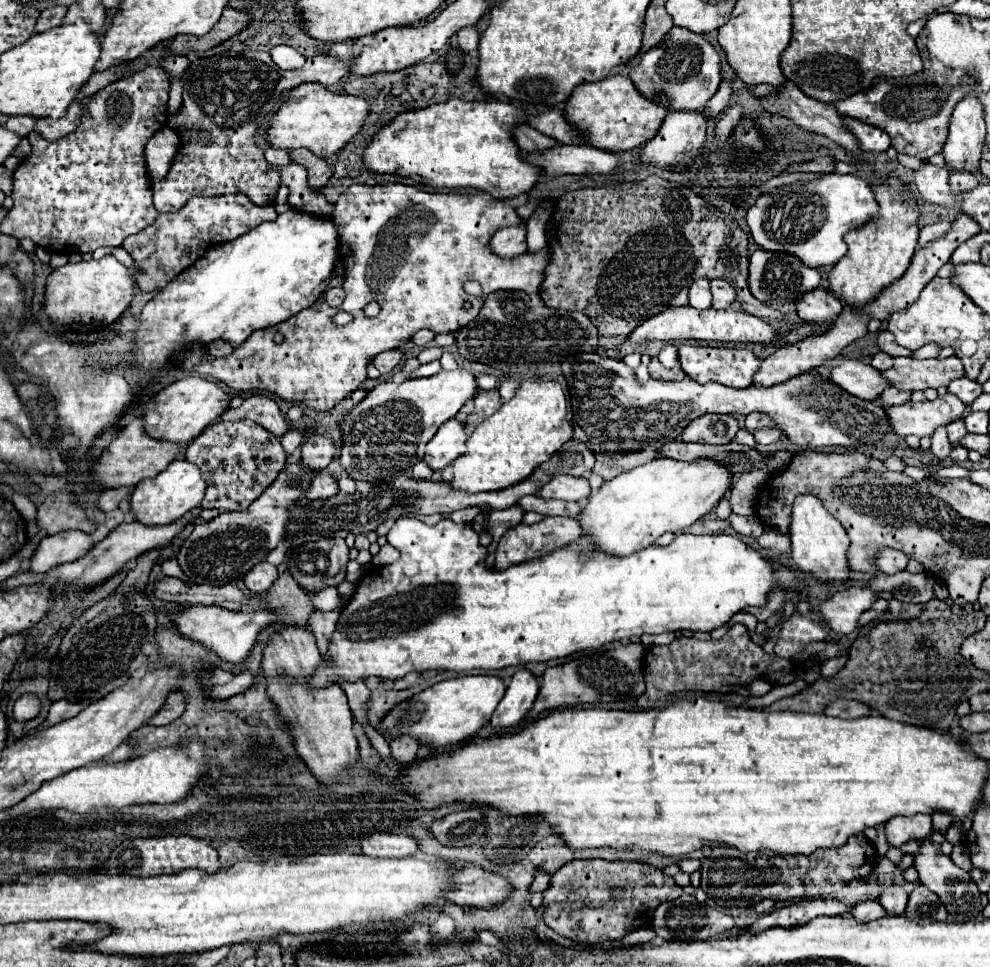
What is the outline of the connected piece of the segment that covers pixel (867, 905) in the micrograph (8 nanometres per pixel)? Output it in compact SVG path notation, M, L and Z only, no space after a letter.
M866 900L866 902L858 902L852 908L852 916L856 916L858 920L864 920L864 922L870 922L870 920L878 920L878 918L888 916L888 912L876 900Z

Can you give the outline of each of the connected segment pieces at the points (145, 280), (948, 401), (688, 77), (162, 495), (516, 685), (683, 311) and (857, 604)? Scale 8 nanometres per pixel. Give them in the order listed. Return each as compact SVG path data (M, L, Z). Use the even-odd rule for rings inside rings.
M218 196L218 198L194 198L176 214L160 214L158 220L136 236L128 236L122 248L134 258L136 286L144 292L162 290L182 270L192 266L206 248L236 240L262 222L276 220L274 206L254 206L246 196ZM202 244L202 246L194 246Z
M944 394L930 402L908 402L902 406L884 406L888 420L898 436L932 436L938 426L946 426L960 418L966 410L954 394Z
M674 26L656 48L638 56L630 68L630 76L642 96L668 98L668 110L672 112L694 112L704 108L720 86L720 56L702 34Z
M174 460L158 476L148 478L134 486L134 492L130 498L130 510L134 514L134 520L140 524L166 526L180 520L192 508L200 506L200 500L204 498L204 488L206 484L200 476L200 470L194 464L188 464L186 460Z
M518 670L512 676L512 682L500 700L496 712L492 714L490 724L494 728L512 728L516 726L532 708L538 696L538 682L536 676L528 670Z
M690 306L668 308L638 328L634 328L628 336L630 342L648 342L648 340L708 340L708 342L772 342L776 332L770 324L760 318L754 318L742 310L696 310Z
M850 586L820 604L816 614L830 626L830 630L838 634L850 634L856 630L860 614L868 610L874 600L876 594L870 588Z

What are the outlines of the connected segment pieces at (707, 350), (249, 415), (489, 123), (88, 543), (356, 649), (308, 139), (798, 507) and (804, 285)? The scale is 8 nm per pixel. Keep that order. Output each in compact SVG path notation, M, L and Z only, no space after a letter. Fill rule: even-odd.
M680 344L678 356L680 356L682 370L698 384L718 382L730 388L748 388L752 386L754 374L760 370L760 358L756 358L754 352L748 348L710 348L710 346Z
M254 394L250 398L246 398L242 402L242 406L236 408L236 410L226 410L222 420L232 420L232 422L252 420L252 422L260 424L262 428L266 428L268 432L272 432L274 436L278 436L278 438L282 438L288 432L286 418L280 414L276 402L272 398L260 396L260 394Z
M452 98L444 104L432 104L422 110L410 110L398 114L386 128L382 128L364 150L364 166L374 174L398 174L406 178L420 178L432 188L476 188L488 192L492 198L504 200L524 192L530 192L540 176L540 168L528 166L520 158L518 146L510 136L514 124L526 122L524 112L512 104L484 100L466 102Z
M66 530L66 532L46 536L38 544L38 548L30 560L30 570L42 574L60 564L74 562L74 560L82 558L92 546L94 546L94 542L92 542L90 534L80 532L80 530Z
M398 518L396 520L396 524L390 528L390 532L386 534L386 540L388 540L388 544L392 544L398 552L400 552L400 558L394 562L394 564L390 564L390 566L382 566L382 568L378 568L376 572L368 572L362 580L360 580L360 584L358 584L358 588L356 588L356 596L352 598L352 602L344 608L344 612L340 614L340 620L338 620L338 624L336 624L336 630L334 630L334 634L332 634L332 638L330 638L330 644L328 644L328 650L326 650L326 654L322 656L322 664L318 666L318 670L314 672L314 676L310 678L310 682L312 682L312 688L326 688L328 684L332 684L332 682L338 682L338 680L346 680L346 682L358 682L358 680L366 680L366 678L370 678L370 676L376 676L376 678L380 678L380 680L398 680L398 678L404 678L406 674L410 674L410 672L424 672L424 670L452 670L452 672L468 672L468 670L472 670L472 668L484 668L484 670L498 670L498 668L506 668L506 666L516 666L516 664L528 664L528 662L546 662L546 660L554 660L554 658L566 658L566 656L570 656L570 654L574 654L574 652L578 652L578 650L586 650L586 648L594 648L594 650L598 650L602 644L606 644L606 642L612 642L612 640L622 640L622 638L630 638L630 636L642 636L642 634L662 634L662 632L676 632L676 630L692 630L692 632L712 632L712 630L716 630L716 628L720 628L720 626L724 626L736 612L740 612L740 610L744 610L746 606L764 606L766 604L766 596L768 596L768 592L772 590L772 588L786 588L786 590L800 590L800 586L798 586L798 580L794 578L794 574L790 572L790 570L786 570L786 568L772 568L772 564L768 562L768 560L764 560L756 550L752 550L750 546L746 546L740 538L736 538L736 536L730 536L730 534L712 534L712 536L694 536L694 534L676 534L676 538L668 544L668 546L648 546L648 548L644 548L642 552L636 552L636 554L630 554L630 556L608 556L608 554L604 554L604 552L596 552L594 550L594 544L592 544L592 540L590 540L590 536L582 536L582 538L578 538L576 542L572 542L572 544L568 544L568 546L564 546L564 548L558 548L556 552L552 552L552 554L548 554L548 556L544 556L544 558L540 558L540 560L528 560L528 562L522 562L522 564L514 564L512 568L506 568L506 570L494 570L494 568L486 568L486 548L484 546L480 546L480 536L478 536L478 532L470 526L470 524L456 524L456 522L452 522L452 520L440 520L436 526L428 526L428 524L424 524L424 522L420 522L420 520L416 520L416 518ZM582 554L586 554L588 556L588 560L580 560L580 556Z
M300 84L290 92L290 98L280 106L280 110L268 122L266 142L272 148L308 148L318 158L328 158L336 154L360 128L368 114L370 104L358 96L334 94L320 84Z
M802 494L796 498L796 504L792 510L790 540L792 540L792 560L800 572L810 574L816 580L828 582L828 584L850 580L850 566L846 558L850 538L844 532L842 524L834 520L834 516L820 504L816 496Z
M756 250L750 256L750 274L748 274L748 288L754 298L760 302L784 312L786 316L794 312L794 296L792 294L804 294L814 288L818 288L820 274L816 268L808 268L800 264L800 260L794 260L794 256L782 256L776 252L764 252Z

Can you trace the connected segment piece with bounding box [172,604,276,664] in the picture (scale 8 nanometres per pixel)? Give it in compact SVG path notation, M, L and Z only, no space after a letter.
M196 604L196 606L188 606L188 608L182 608L174 618L172 622L176 624L178 632L190 640L196 640L200 644L204 644L206 648L214 650L222 660L226 662L232 662L232 664L238 664L242 662L248 654L250 654L250 648L254 646L256 638L258 638L258 632L272 624L276 620L276 616L272 612L266 612L266 610L242 610L242 612L230 612L230 610L224 610L222 606L206 606L206 604Z

